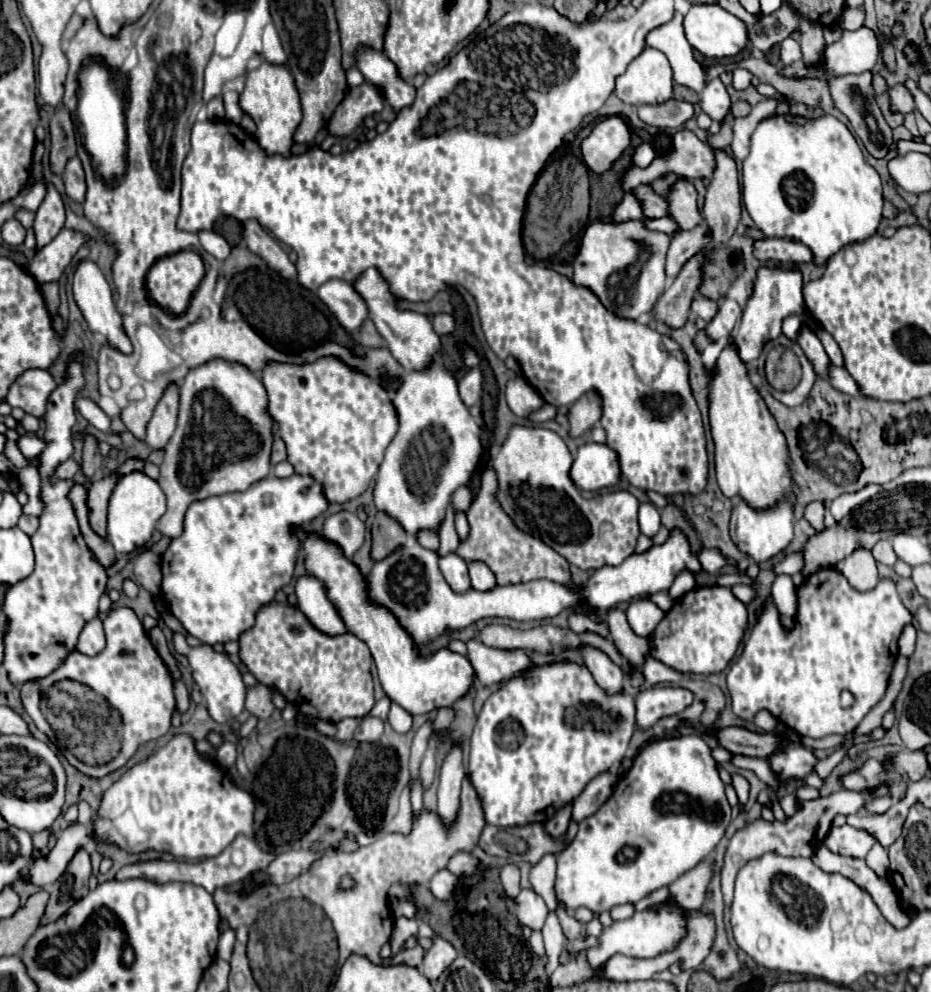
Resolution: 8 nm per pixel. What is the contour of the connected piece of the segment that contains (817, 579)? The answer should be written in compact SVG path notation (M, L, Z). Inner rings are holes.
M823 568L811 574L803 586L797 588L797 616L793 630L787 632L781 628L779 612L773 600L769 600L767 608L761 612L741 656L727 674L733 712L743 720L751 720L755 712L769 710L787 728L809 738L851 732L863 720L863 716L883 698L893 662L897 658L897 640L911 618L913 616L903 606L891 580L881 580L873 590L859 592L851 588L845 576L835 568ZM841 690L849 690L855 696L855 704L849 710L843 710L839 706Z

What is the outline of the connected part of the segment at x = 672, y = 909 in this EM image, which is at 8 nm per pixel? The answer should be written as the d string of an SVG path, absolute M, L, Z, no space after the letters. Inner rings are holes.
M675 904L647 908L643 912L635 912L627 920L613 922L611 926L603 926L599 934L599 946L587 950L587 962L595 974L601 974L607 960L611 956L625 954L625 956L637 956L637 958L653 958L665 950L671 950L677 946L677 942L685 936L685 916L683 910Z

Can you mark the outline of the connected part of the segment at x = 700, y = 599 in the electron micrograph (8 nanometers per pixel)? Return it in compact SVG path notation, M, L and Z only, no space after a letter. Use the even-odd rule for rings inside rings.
M695 588L675 602L675 606L665 614L665 618L651 634L649 642L653 648L653 656L673 670L717 674L735 656L737 646L747 630L747 624L747 606L737 600L729 588Z

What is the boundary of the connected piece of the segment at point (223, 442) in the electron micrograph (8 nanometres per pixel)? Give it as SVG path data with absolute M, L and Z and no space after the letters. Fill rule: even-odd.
M211 360L195 370L191 370L183 384L179 386L179 420L177 430L165 446L163 464L159 472L159 486L167 498L167 510L157 522L161 534L175 538L183 534L183 518L189 504L219 496L227 492L247 490L253 482L263 480L269 474L271 446L273 446L273 418L269 414L269 398L263 382L249 368L239 364L229 364L225 360Z

